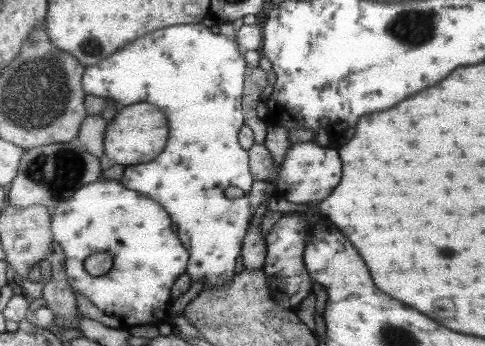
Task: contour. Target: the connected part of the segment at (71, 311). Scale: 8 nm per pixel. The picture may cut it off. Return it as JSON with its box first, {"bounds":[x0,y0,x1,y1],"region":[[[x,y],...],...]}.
{"bounds":[40,243,79,329],"region":[[[53,243],[51,253],[46,261],[52,266],[50,280],[40,289],[43,299],[47,301],[46,306],[53,309],[53,313],[57,313],[57,318],[64,323],[67,329],[79,329],[76,296],[67,281],[67,269],[65,269],[67,257],[59,243]]]}

